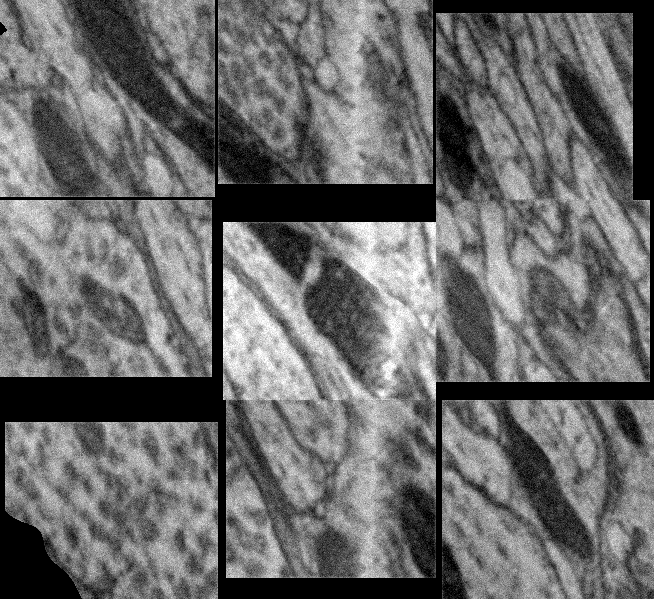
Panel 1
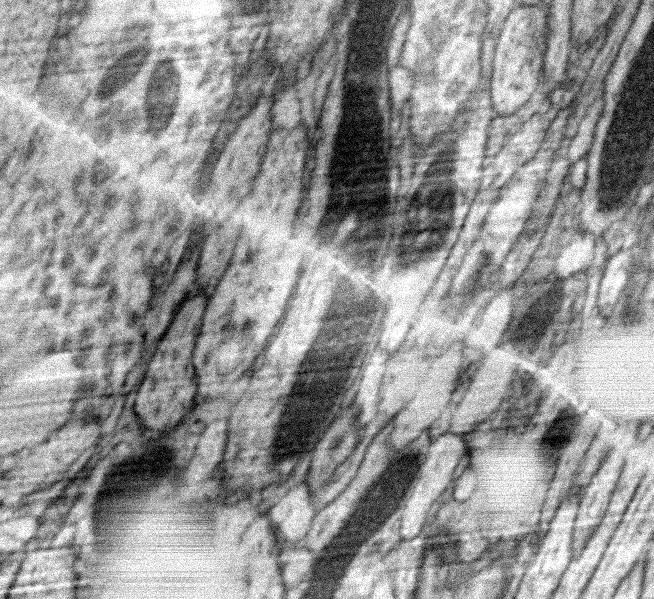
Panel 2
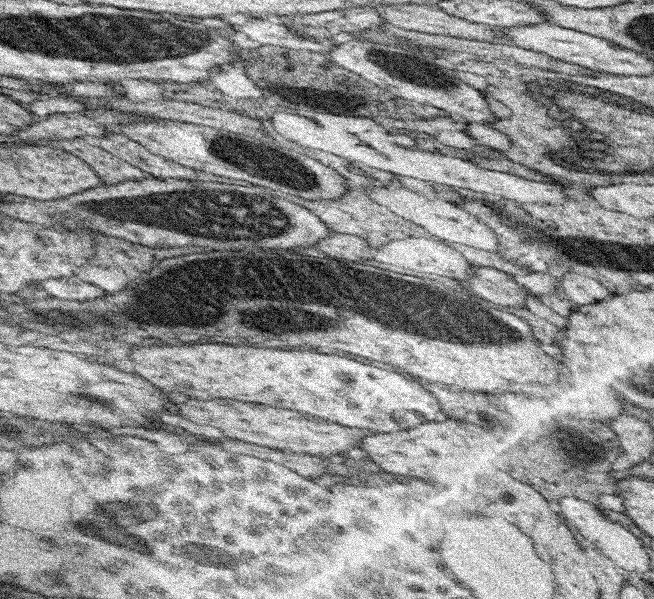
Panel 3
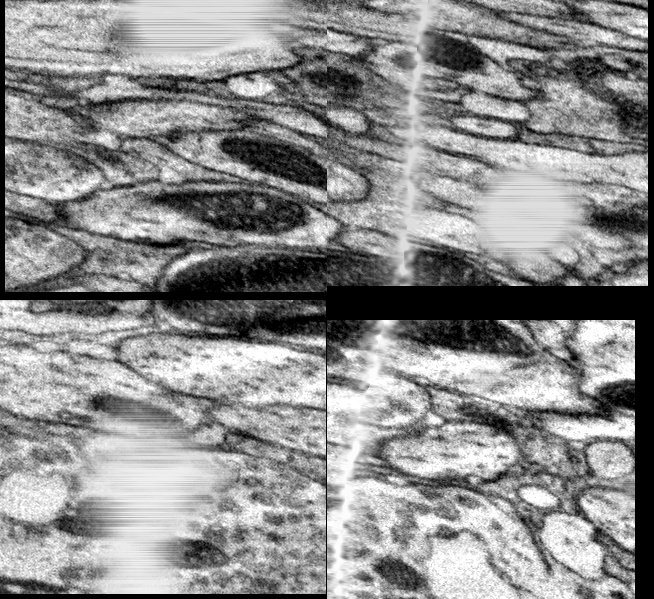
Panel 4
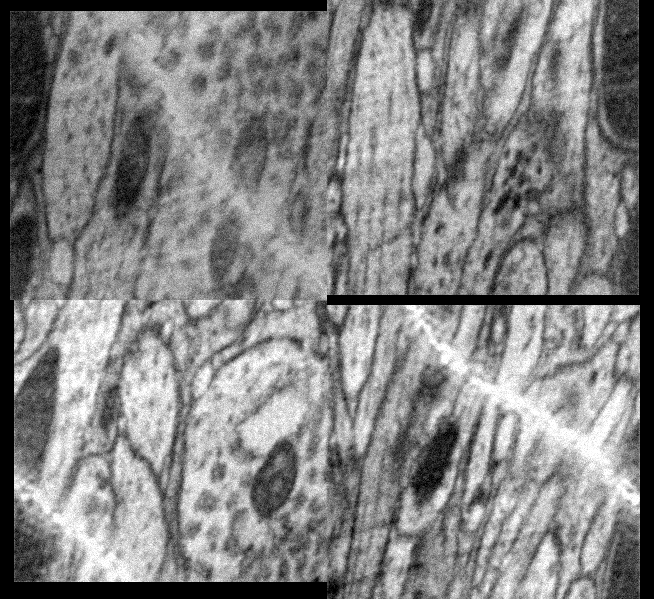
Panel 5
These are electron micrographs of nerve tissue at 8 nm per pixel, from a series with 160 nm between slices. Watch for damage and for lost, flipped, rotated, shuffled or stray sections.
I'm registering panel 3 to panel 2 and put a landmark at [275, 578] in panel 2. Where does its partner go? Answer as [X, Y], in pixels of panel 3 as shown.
[597, 303]

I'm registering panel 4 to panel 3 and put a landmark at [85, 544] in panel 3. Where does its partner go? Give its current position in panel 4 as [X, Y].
[92, 543]

